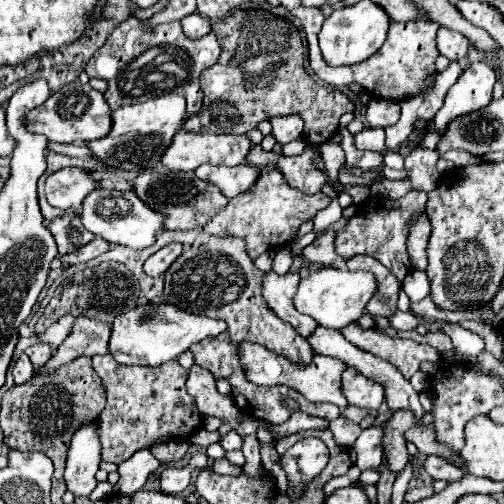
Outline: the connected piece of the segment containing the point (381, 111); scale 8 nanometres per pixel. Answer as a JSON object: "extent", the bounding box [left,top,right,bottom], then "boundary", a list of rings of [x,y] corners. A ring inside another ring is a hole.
{"extent":[366,98,400,128],"boundary":[[[372,98],[366,112],[366,122],[370,128],[386,128],[388,124],[398,122],[400,117],[399,103],[394,100],[376,100]]]}

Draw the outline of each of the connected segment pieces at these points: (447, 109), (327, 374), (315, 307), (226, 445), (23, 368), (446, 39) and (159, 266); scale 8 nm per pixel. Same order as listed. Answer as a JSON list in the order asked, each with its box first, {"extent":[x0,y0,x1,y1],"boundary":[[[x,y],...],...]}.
[{"extent":[428,62,496,134],"boundary":[[[486,62],[470,64],[456,84],[448,90],[444,106],[438,110],[432,122],[428,122],[428,130],[436,134],[444,134],[448,124],[464,114],[486,108],[492,102],[492,90],[496,84],[496,74]]]},{"extent":[242,342,348,410],"boundary":[[[246,342],[246,344],[242,344],[242,364],[248,372],[248,380],[254,384],[262,384],[262,386],[286,384],[286,386],[298,390],[310,402],[330,402],[330,404],[336,404],[340,410],[348,408],[348,400],[342,392],[342,372],[346,370],[342,360],[336,360],[332,356],[314,356],[314,360],[308,364],[308,368],[296,368],[290,360],[276,356],[274,352],[266,350],[264,346]]]},{"extent":[294,266,378,330],"boundary":[[[328,266],[318,268],[308,278],[300,280],[294,304],[302,314],[308,314],[320,322],[320,326],[342,330],[344,326],[360,320],[360,316],[366,312],[366,304],[374,294],[378,294],[378,282],[370,272],[350,272]]]},{"extent":[220,432,244,450],"boundary":[[[228,432],[228,434],[222,438],[220,444],[222,444],[224,450],[240,450],[242,444],[244,444],[244,440],[242,440],[242,436],[236,434],[236,432]]]},{"extent":[12,354,34,384],"boundary":[[[22,354],[22,356],[18,358],[18,362],[14,364],[12,374],[14,374],[14,382],[16,382],[16,384],[22,384],[22,382],[26,382],[28,378],[32,378],[34,368],[32,368],[32,362],[30,362],[30,358],[28,358],[26,354]]]},{"extent":[436,28,470,60],"boundary":[[[440,28],[436,42],[438,42],[440,54],[446,56],[448,60],[462,60],[468,56],[470,40],[460,32],[454,32],[450,28]]]},{"extent":[144,242,182,276],"boundary":[[[178,242],[168,244],[144,262],[144,272],[148,276],[164,276],[164,272],[172,266],[172,262],[176,262],[176,256],[180,254],[182,254],[182,244]]]}]

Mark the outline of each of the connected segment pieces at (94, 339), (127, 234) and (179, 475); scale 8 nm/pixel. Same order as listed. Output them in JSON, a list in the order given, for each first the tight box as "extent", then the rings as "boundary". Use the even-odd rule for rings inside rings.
[{"extent":[40,318,110,372],"boundary":[[[76,318],[70,336],[58,346],[56,354],[48,360],[44,368],[40,368],[40,372],[54,372],[62,364],[72,362],[78,356],[108,354],[108,340],[110,324],[90,318]]]},{"extent":[82,190,166,250],"boundary":[[[96,190],[84,198],[82,208],[82,224],[94,234],[104,238],[110,244],[124,244],[132,250],[144,250],[154,244],[156,232],[162,230],[166,216],[148,208],[134,192],[120,192],[120,190]]]},{"extent":[160,457,203,494],"boundary":[[[202,457],[191,458],[189,463],[182,468],[174,468],[174,466],[166,466],[160,470],[160,486],[162,492],[168,494],[180,494],[188,488],[190,484],[191,473],[195,468],[203,468]]]}]

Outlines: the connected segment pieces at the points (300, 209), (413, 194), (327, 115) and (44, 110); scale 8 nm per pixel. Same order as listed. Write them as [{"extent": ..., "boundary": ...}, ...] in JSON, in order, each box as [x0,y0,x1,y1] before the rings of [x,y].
[{"extent":[204,168,330,260],"boundary":[[[264,168],[260,180],[256,182],[256,188],[232,198],[228,206],[204,226],[204,232],[212,236],[236,236],[246,240],[246,252],[254,260],[262,252],[286,246],[296,234],[298,226],[304,220],[312,220],[316,212],[320,212],[328,204],[330,198],[326,194],[304,194],[296,188],[290,188],[278,168]]]},{"extent":[336,190,428,280],"boundary":[[[410,190],[400,200],[386,200],[386,198],[384,200],[382,198],[368,200],[366,206],[362,206],[360,212],[356,212],[346,222],[346,226],[336,232],[336,252],[338,252],[338,256],[342,260],[348,260],[356,254],[368,254],[368,256],[372,254],[388,270],[392,270],[398,280],[404,280],[406,272],[410,270],[410,260],[408,260],[408,252],[406,252],[408,220],[412,218],[412,214],[424,210],[426,198],[428,198],[426,192]]]},{"extent":[184,10,354,144],"boundary":[[[234,10],[228,18],[212,26],[222,54],[216,66],[202,76],[204,104],[196,116],[184,122],[190,132],[208,134],[246,134],[262,120],[272,120],[282,114],[298,114],[304,120],[304,140],[322,144],[338,130],[338,120],[344,112],[354,112],[354,102],[336,88],[314,82],[306,72],[302,56],[304,46],[298,28],[266,10]]]},{"extent":[28,80,112,144],"boundary":[[[78,80],[60,88],[44,102],[40,108],[28,114],[28,130],[34,134],[44,134],[50,142],[74,144],[74,142],[90,142],[108,136],[112,130],[112,110],[98,90],[90,84],[80,84]]]}]

